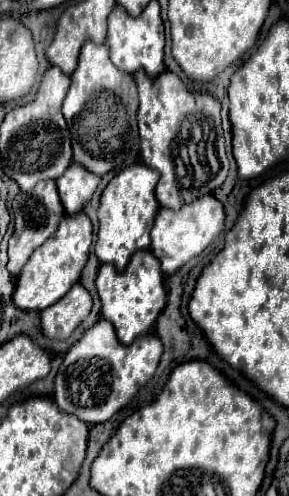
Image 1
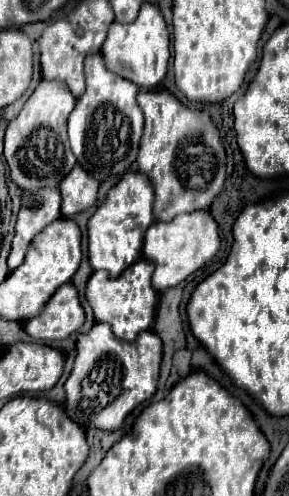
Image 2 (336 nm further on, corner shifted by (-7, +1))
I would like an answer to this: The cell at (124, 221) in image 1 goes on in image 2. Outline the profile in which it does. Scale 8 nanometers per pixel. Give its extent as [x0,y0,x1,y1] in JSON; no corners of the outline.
[89,173,153,277]

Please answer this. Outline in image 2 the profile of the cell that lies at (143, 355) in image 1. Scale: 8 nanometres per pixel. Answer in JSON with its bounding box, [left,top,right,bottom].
[65,323,163,431]

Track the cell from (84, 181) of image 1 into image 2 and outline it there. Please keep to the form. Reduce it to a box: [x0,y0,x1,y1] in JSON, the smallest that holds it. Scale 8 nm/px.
[59,165,99,217]

